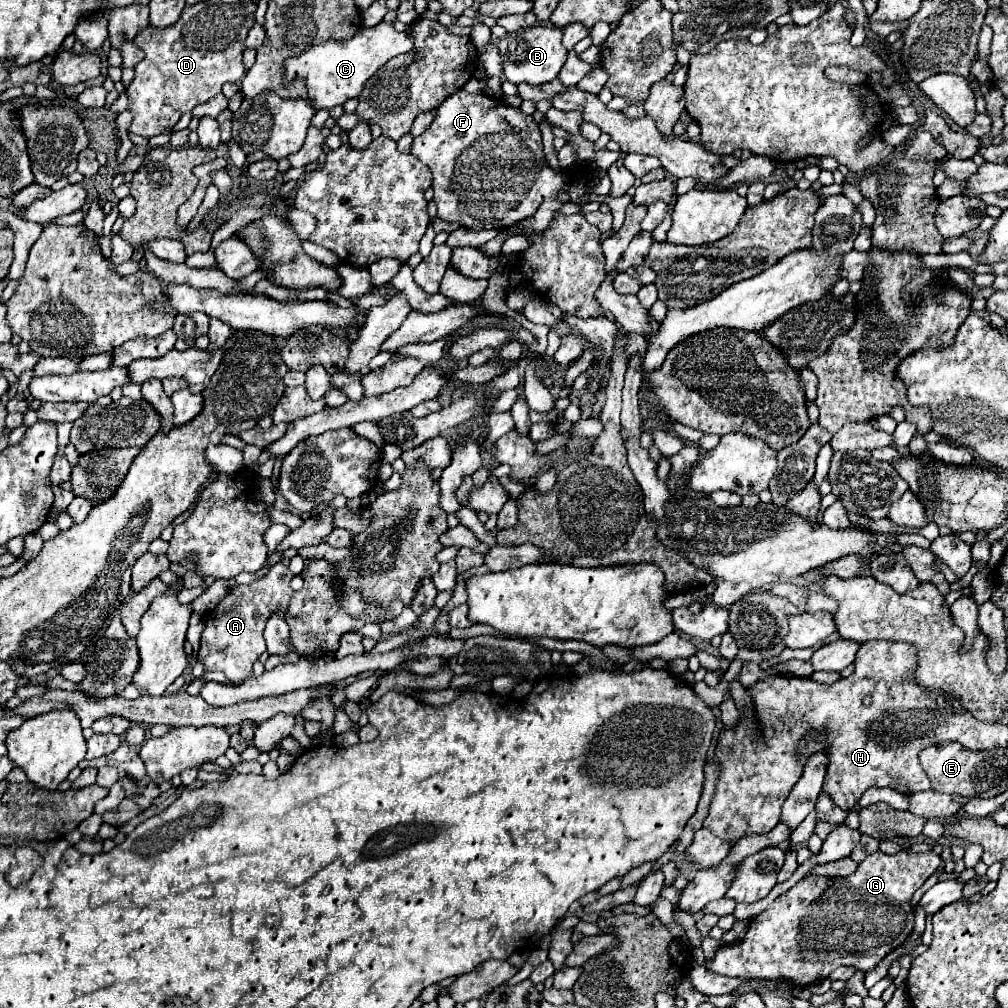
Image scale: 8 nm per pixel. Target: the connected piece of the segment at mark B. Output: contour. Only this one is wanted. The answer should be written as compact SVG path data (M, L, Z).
M531 26L519 32L511 32L497 42L503 74L513 84L545 84L557 78L559 70L567 62L567 50L561 44L561 30L555 26Z

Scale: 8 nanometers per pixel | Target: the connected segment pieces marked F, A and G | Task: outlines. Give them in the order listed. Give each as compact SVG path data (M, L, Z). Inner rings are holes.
M457 90L439 108L437 116L421 136L413 140L411 154L425 162L433 172L433 192L437 204L437 218L445 222L459 222L469 230L491 230L509 228L527 220L535 214L543 200L555 198L569 202L569 186L573 182L569 172L555 172L545 156L541 130L531 116L523 114L519 108L505 106L487 94L467 94Z
M281 562L273 564L269 574L263 580L251 582L247 586L235 586L205 618L205 630L201 636L199 660L205 664L205 670L219 670L227 676L229 682L239 684L253 676L253 662L265 652L263 628L271 614L271 610L281 608L283 612L289 606L289 598L293 594L289 582L293 574Z
M901 850L901 852L893 854L893 856L887 856L887 854L883 854L883 852L875 852L875 854L867 856L851 876L841 878L841 882L833 882L831 878L823 878L823 876L807 876L807 878L803 878L801 882L797 882L789 892L781 894L773 904L769 904L769 908L767 908L765 912L761 912L759 916L755 916L755 918L749 922L749 930L747 930L745 938L743 938L739 944L721 946L721 948L717 950L715 958L713 958L711 962L707 962L705 966L707 966L711 972L723 974L723 976L731 976L731 978L737 976L737 978L787 980L787 982L793 984L793 986L809 986L809 984L813 984L813 982L817 982L817 980L823 980L823 978L827 978L827 976L829 976L835 968L839 968L839 966L853 966L853 968L857 968L857 970L861 970L861 972L869 972L869 970L873 970L889 952L893 952L895 948L903 946L903 942L911 936L913 924L915 924L915 914L913 914L913 908L911 908L911 898L913 898L915 890L921 888L923 882L925 882L931 874L935 874L935 870L939 868L939 864L941 864L941 858L939 858L933 850L931 850L931 852L907 852L907 850Z

